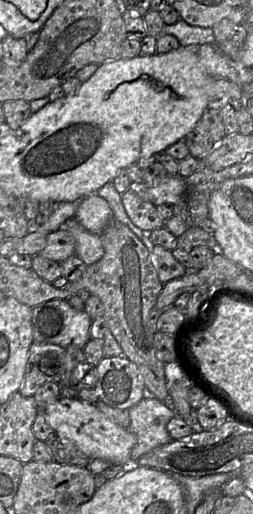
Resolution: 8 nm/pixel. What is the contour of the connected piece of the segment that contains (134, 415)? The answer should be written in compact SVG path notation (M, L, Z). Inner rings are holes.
M145 394L143 399L128 411L130 418L128 430L137 440L131 452L133 461L137 461L154 448L172 441L166 426L176 413L165 403L151 394Z

